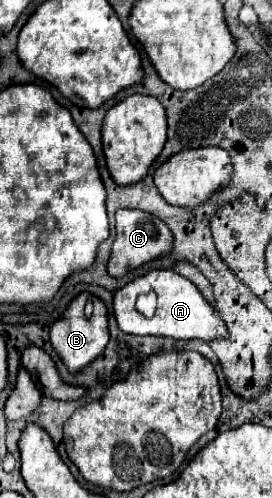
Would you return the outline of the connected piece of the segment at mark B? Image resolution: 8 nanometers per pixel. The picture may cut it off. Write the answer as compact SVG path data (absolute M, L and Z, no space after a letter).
M82 292L76 300L72 300L64 312L62 318L58 318L52 326L50 326L50 344L56 350L56 354L62 358L62 362L66 364L66 368L70 372L78 372L84 366L88 366L92 360L96 360L98 354L102 354L104 346L110 340L108 334L108 314L106 314L106 306L100 298L92 298L94 300L94 314L92 318L84 316L84 302L86 302L86 292Z

